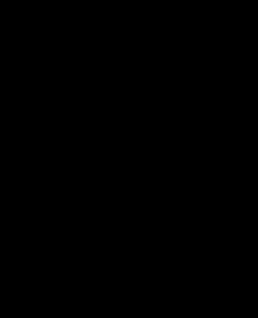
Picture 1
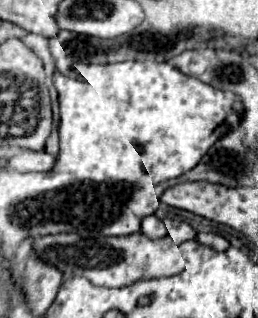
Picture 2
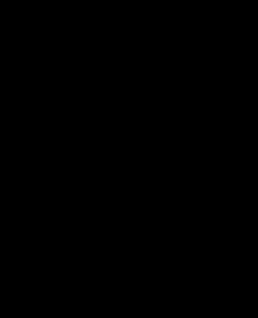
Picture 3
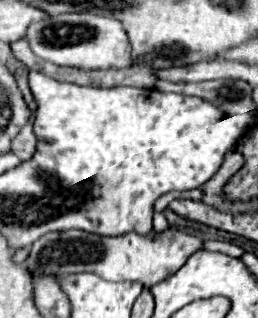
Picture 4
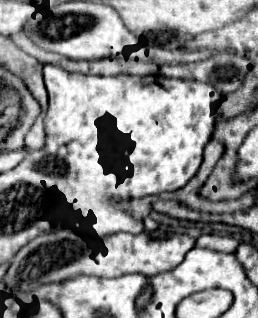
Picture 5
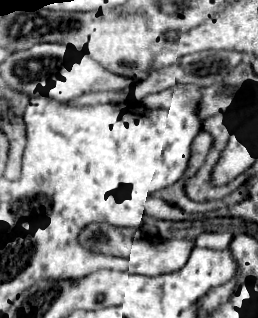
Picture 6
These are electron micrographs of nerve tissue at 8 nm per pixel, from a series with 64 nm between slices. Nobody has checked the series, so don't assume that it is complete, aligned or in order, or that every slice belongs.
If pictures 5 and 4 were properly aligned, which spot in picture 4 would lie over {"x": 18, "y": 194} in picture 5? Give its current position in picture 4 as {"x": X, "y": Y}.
{"x": 0, "y": 202}

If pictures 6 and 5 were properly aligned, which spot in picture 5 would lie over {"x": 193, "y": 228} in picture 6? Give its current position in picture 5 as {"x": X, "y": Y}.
{"x": 192, "y": 231}

